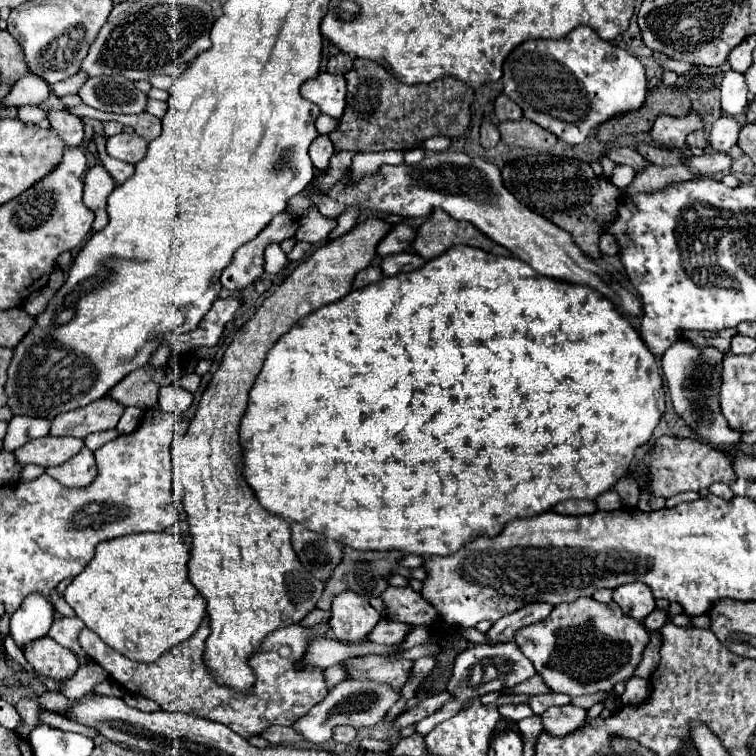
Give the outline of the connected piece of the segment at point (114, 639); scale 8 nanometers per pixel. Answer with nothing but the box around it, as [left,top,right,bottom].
[64,532,206,662]

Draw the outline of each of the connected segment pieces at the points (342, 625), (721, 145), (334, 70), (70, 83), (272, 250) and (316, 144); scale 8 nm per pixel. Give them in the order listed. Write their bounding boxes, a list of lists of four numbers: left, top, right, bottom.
[[330,592,380,644],[708,116,740,154],[328,52,354,74],[50,74,86,96],[264,244,286,274],[308,136,334,170]]

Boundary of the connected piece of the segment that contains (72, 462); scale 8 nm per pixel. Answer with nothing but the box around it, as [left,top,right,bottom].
[46,446,96,488]

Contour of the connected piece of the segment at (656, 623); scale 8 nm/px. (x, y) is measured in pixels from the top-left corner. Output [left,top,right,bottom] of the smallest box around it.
[644,610,666,630]

